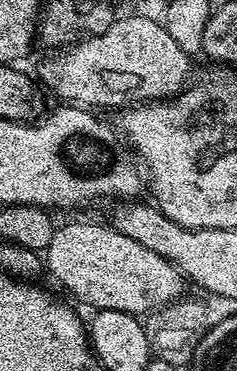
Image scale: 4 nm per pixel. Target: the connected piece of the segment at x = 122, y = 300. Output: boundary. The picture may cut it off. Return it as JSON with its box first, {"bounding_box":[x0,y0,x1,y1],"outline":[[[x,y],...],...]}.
{"bounding_box":[43,220,187,318],"outline":[[[77,220],[74,224],[54,227],[51,242],[43,249],[44,267],[54,276],[71,295],[82,300],[89,310],[123,310],[127,314],[138,318],[154,312],[170,304],[172,300],[182,299],[187,280],[181,271],[167,258],[159,258],[155,250],[147,250],[135,238],[127,238],[119,230],[115,230],[108,223],[92,224],[89,220]]]}

